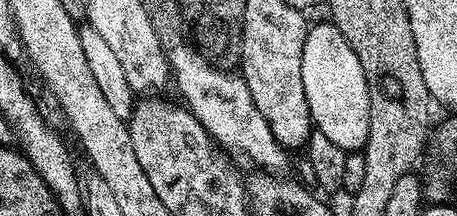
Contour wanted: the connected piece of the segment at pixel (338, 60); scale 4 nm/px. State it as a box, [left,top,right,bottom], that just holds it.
[304,33,370,153]

